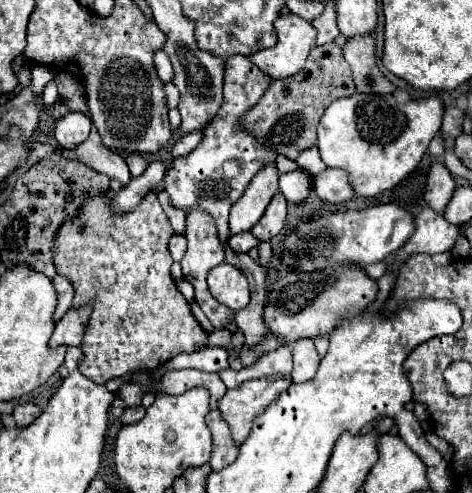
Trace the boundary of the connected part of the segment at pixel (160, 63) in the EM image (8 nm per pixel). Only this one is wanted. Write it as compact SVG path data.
M157 50L153 56L155 56L153 60L155 60L155 68L157 68L159 78L161 78L163 82L171 82L171 78L173 78L173 68L171 68L171 62L169 62L167 54L165 54L163 50Z

